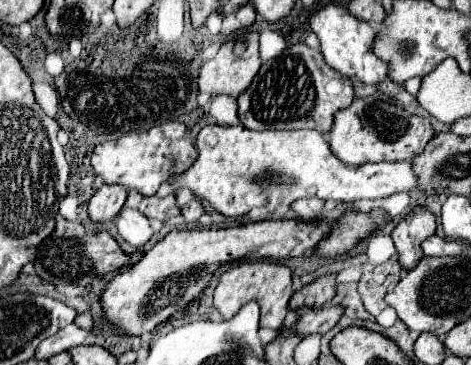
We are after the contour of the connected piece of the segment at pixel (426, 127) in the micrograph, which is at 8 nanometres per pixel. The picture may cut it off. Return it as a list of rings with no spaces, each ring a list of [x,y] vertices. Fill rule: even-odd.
[[[373,96],[355,98],[351,106],[339,110],[333,116],[333,126],[329,130],[329,146],[335,156],[349,164],[359,166],[365,162],[395,162],[395,160],[411,160],[431,142],[435,130],[427,118],[409,116],[403,108],[377,100]]]

